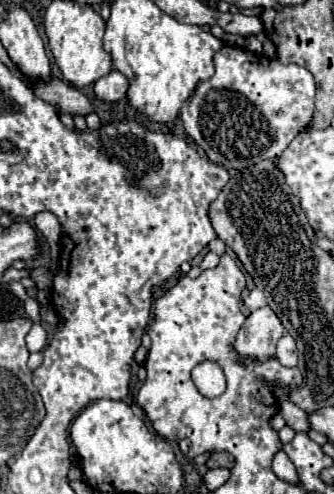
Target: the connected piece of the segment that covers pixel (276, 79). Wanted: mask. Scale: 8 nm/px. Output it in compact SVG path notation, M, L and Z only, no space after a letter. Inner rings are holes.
M223 46L215 52L215 74L197 86L189 104L181 110L185 132L205 150L211 162L227 170L243 170L257 162L277 158L289 142L311 124L315 102L315 80L311 72L297 64L281 64L267 56L253 54L239 46Z

